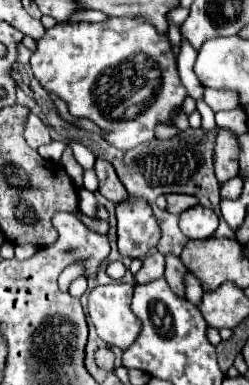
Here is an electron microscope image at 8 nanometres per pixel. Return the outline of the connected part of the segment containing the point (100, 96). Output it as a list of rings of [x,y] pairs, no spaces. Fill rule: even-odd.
[[[112,17],[102,23],[58,23],[36,41],[30,65],[46,91],[54,91],[68,103],[72,117],[94,121],[106,133],[104,139],[122,151],[154,139],[158,123],[172,125],[172,117],[188,97],[176,71],[176,55],[172,53],[170,39],[142,17]]]

